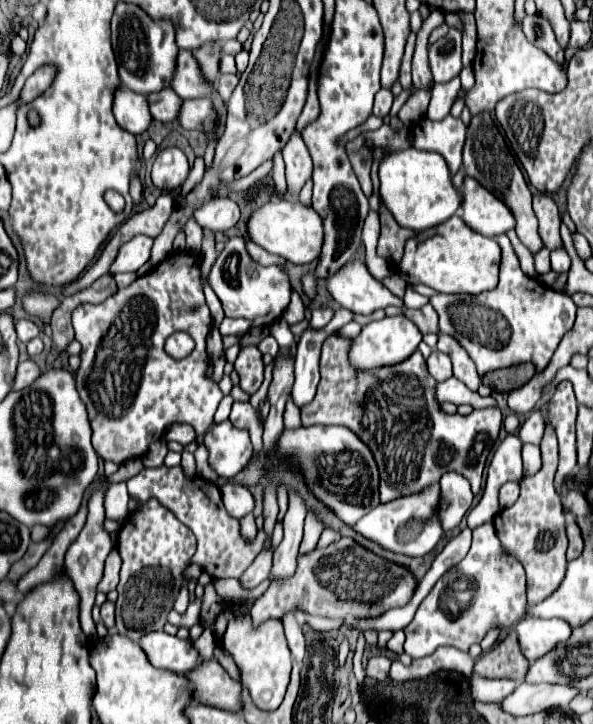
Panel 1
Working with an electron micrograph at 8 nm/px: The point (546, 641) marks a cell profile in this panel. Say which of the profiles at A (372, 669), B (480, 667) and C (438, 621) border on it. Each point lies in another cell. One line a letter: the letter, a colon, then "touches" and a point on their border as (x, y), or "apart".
A: apart
B: touches (519, 646)
C: touches (518, 621)

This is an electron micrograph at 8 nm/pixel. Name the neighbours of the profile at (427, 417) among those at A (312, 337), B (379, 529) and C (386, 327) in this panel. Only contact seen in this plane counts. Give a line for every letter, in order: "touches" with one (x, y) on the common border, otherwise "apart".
A: touches (318, 367)
B: touches (409, 495)
C: touches (374, 367)

